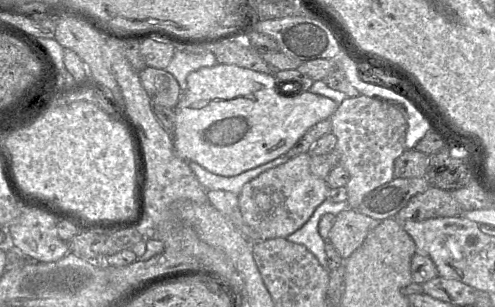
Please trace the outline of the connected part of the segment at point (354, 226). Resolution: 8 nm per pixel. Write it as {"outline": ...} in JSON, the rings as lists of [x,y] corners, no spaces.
{"outline":[[[351,208],[341,211],[335,218],[328,240],[344,259],[348,259],[361,246],[369,232],[380,222]]]}

